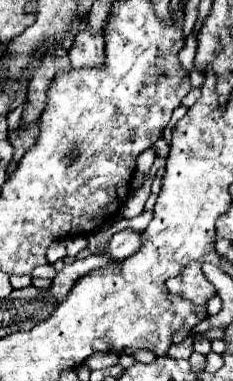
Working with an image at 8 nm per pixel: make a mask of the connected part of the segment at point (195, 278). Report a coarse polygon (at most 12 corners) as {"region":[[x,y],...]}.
{"region":[[199,262],[167,280],[171,294],[195,304],[215,296]]}

